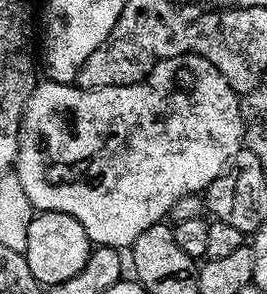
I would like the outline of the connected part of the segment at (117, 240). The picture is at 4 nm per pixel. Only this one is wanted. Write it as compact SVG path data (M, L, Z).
M185 54L164 60L156 64L156 68L143 82L131 86L85 90L83 86L68 82L39 81L26 105L26 117L22 120L22 131L18 134L18 189L21 194L28 196L35 211L68 212L68 216L76 216L76 220L84 224L84 232L88 232L94 246L128 248L134 243L136 236L144 232L144 228L152 228L152 224L163 221L169 215L172 204L180 200L180 196L202 194L206 187L212 184L212 180L220 176L220 172L229 164L233 154L243 149L244 106L238 102L241 102L240 95L230 87L228 80L207 58L202 58L199 54Z

